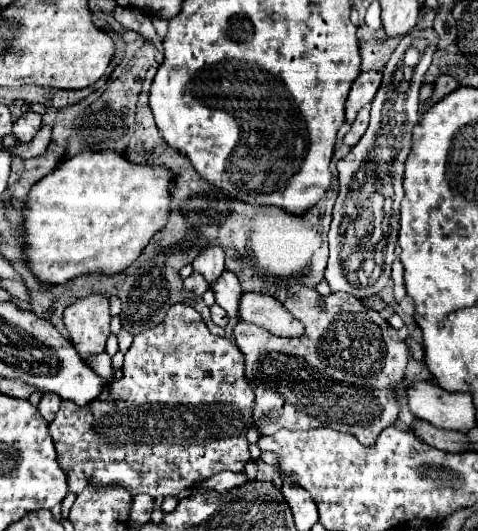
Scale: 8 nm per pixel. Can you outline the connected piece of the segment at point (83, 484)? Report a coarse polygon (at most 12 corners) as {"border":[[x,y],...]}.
{"border":[[172,305],[48,433],[68,491],[188,495],[250,459],[238,347]]}

